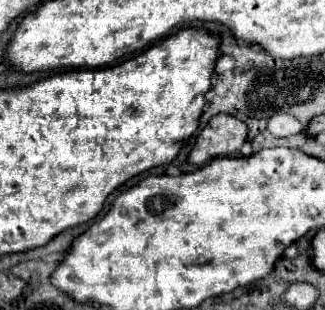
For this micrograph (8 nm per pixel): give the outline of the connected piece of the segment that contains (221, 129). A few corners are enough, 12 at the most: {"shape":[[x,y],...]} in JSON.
{"shape":[[218,113],[196,137],[188,161],[204,165],[246,143],[244,121]]}

